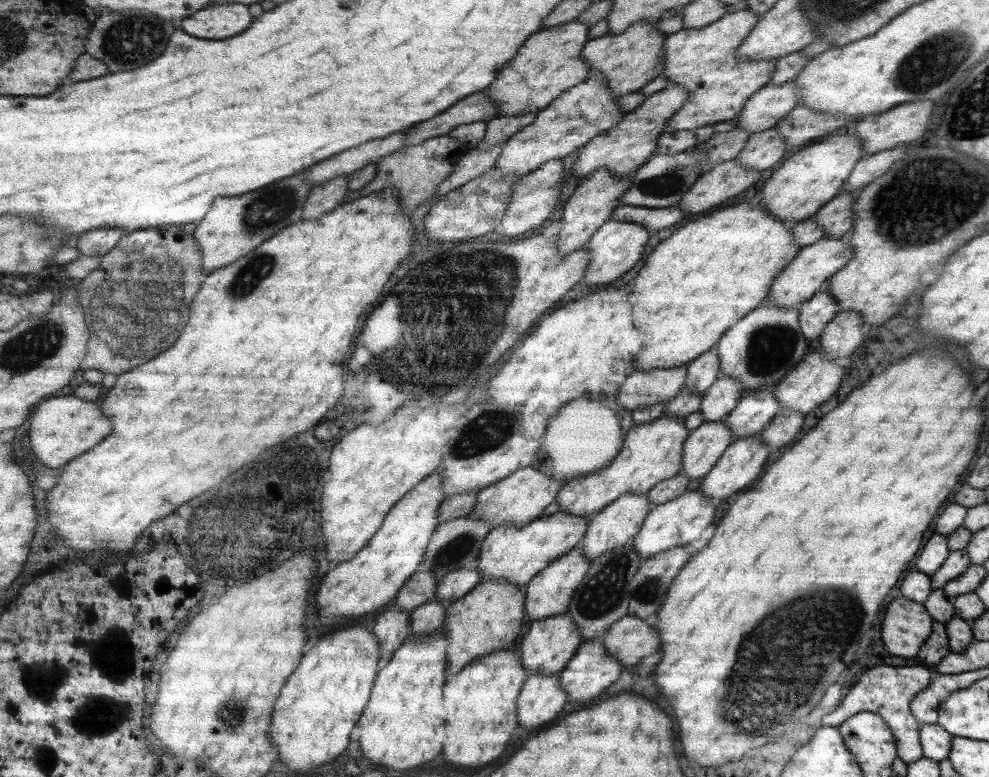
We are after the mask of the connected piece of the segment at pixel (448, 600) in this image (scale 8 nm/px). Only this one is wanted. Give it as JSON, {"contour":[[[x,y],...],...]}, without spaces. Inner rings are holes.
{"contour":[[[475,569],[448,573],[437,582],[434,599],[447,606],[477,588],[481,580],[482,576]]]}

